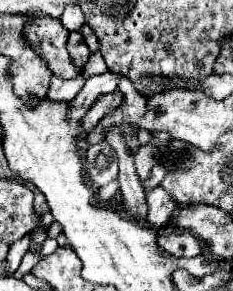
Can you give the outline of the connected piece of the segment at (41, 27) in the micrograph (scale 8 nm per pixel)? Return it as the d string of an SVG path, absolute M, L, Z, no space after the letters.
M30 16L34 24L26 28L26 40L34 44L34 50L44 58L48 68L58 78L74 78L80 70L74 68L70 56L66 52L68 30L60 24L60 20L50 16Z

